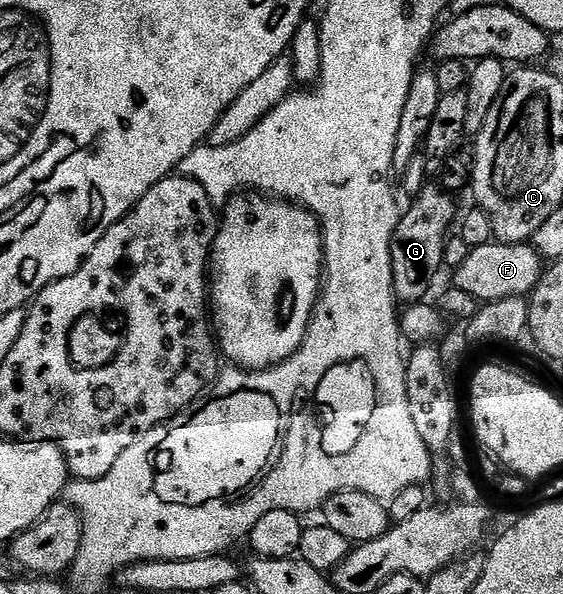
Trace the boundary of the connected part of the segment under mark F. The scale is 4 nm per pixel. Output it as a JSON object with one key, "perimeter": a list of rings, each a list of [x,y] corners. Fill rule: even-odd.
{"perimeter":[[[493,240],[484,246],[474,247],[469,252],[469,256],[465,256],[465,264],[454,267],[453,274],[455,274],[455,279],[453,279],[453,285],[461,288],[461,292],[469,292],[469,296],[473,296],[480,304],[486,304],[497,300],[505,300],[506,298],[522,298],[530,295],[544,273],[544,259],[534,245]]]}

